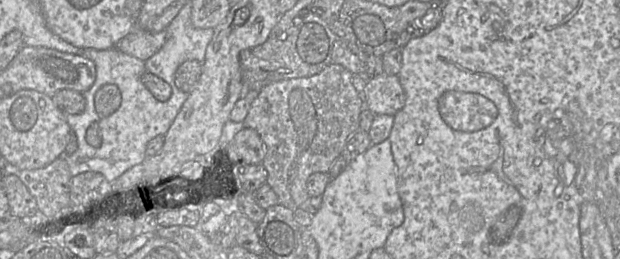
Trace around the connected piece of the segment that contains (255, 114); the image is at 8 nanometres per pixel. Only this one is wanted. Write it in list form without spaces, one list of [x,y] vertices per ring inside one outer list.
[[[331,63],[320,73],[303,78],[273,82],[263,87],[252,101],[244,121],[246,128],[254,129],[265,146],[262,165],[267,170],[267,183],[278,196],[279,204],[295,211],[310,197],[307,180],[316,172],[328,173],[347,140],[360,130],[360,113],[365,104],[352,83],[353,74],[345,67]]]

